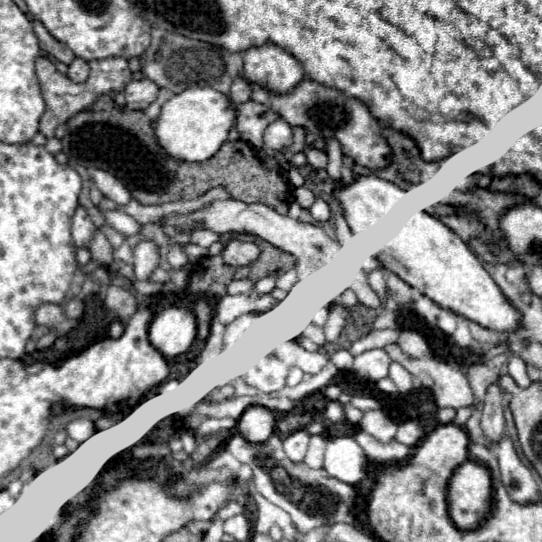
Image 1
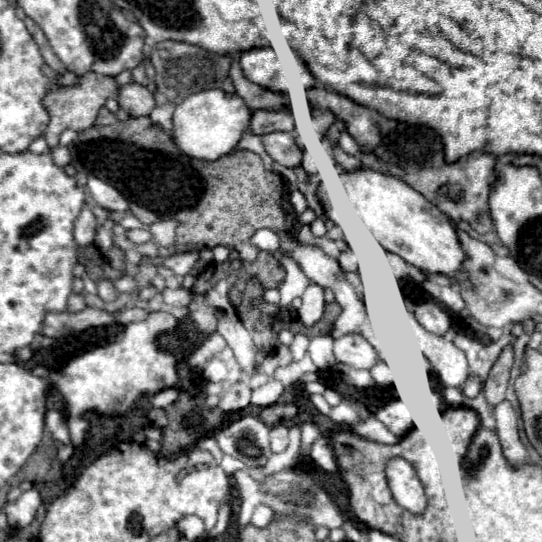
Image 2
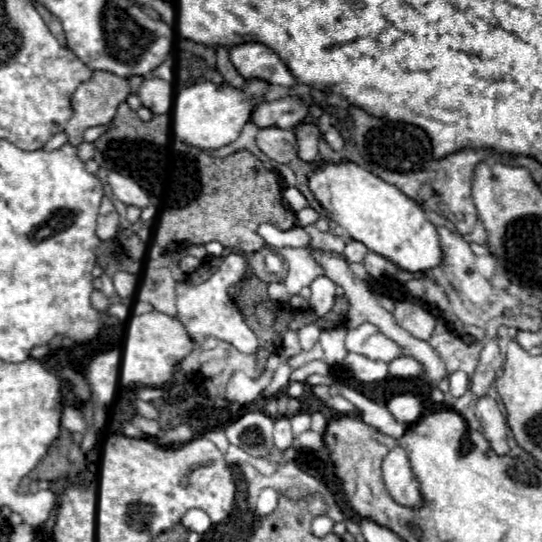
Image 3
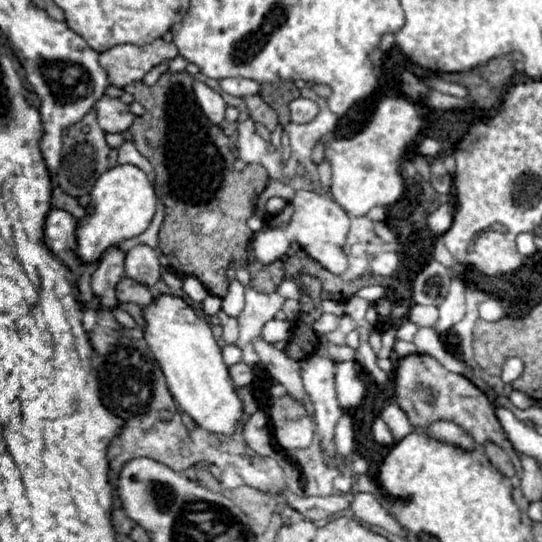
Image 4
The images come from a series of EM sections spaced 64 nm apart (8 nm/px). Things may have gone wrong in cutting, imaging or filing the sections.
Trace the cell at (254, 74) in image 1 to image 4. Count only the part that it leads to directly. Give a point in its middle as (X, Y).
(60, 227)

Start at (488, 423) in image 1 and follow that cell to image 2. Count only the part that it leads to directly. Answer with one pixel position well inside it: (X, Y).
(495, 385)

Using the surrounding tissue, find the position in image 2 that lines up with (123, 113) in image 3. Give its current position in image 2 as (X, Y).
(103, 115)

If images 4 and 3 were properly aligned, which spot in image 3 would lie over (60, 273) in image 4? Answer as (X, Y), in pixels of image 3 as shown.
(295, 63)

